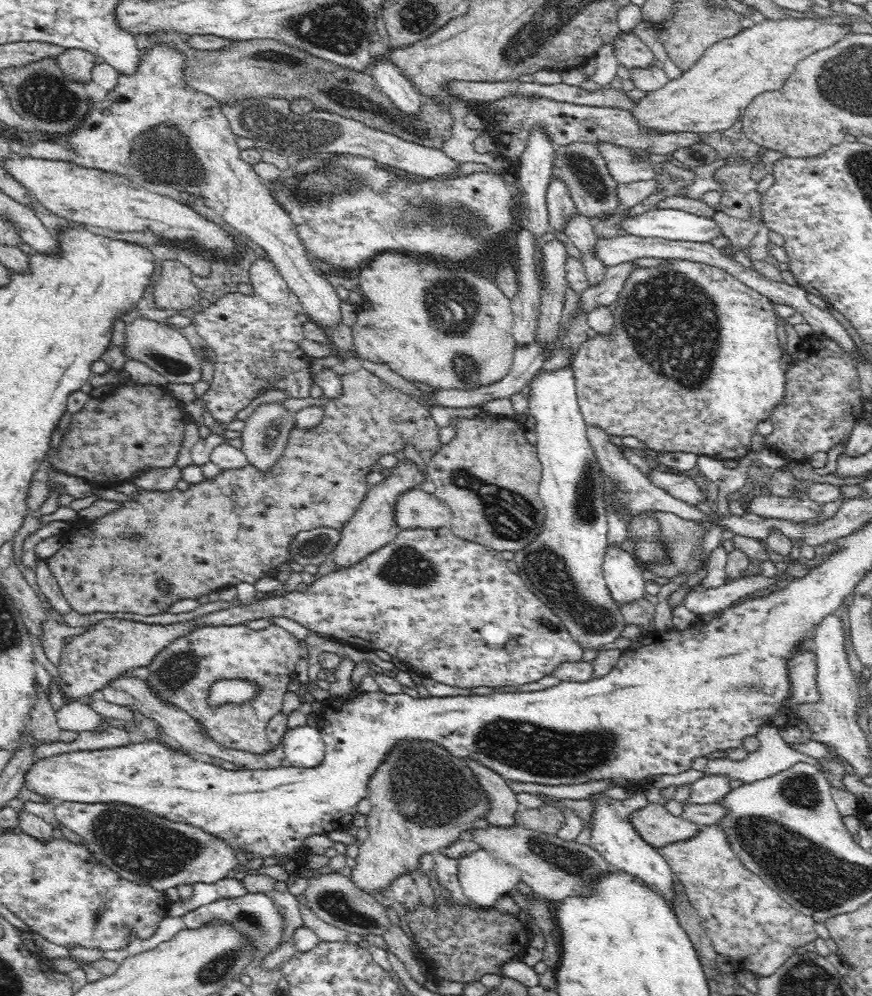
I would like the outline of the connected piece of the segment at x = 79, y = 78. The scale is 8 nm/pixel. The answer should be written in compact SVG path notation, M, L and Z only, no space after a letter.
M66 49L54 60L64 72L65 78L70 78L79 84L92 80L92 70L96 65L94 54L82 49Z

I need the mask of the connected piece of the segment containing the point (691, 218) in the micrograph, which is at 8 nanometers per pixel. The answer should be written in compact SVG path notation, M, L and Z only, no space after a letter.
M650 209L641 215L623 219L624 234L642 238L665 238L688 242L712 242L720 236L720 227L713 219L679 209Z

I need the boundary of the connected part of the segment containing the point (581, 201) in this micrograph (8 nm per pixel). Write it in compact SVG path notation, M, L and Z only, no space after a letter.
M574 142L555 148L553 174L568 187L580 215L590 219L600 218L602 214L612 215L619 206L616 192L617 182L609 173L606 161L595 144Z

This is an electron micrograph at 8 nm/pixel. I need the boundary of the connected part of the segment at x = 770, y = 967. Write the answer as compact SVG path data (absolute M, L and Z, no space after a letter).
M718 824L700 825L696 836L656 847L656 851L666 859L675 879L682 883L716 952L736 958L750 972L770 976L784 961L797 954L798 948L818 938L815 920L796 910L781 893L748 870L731 849L726 833Z

